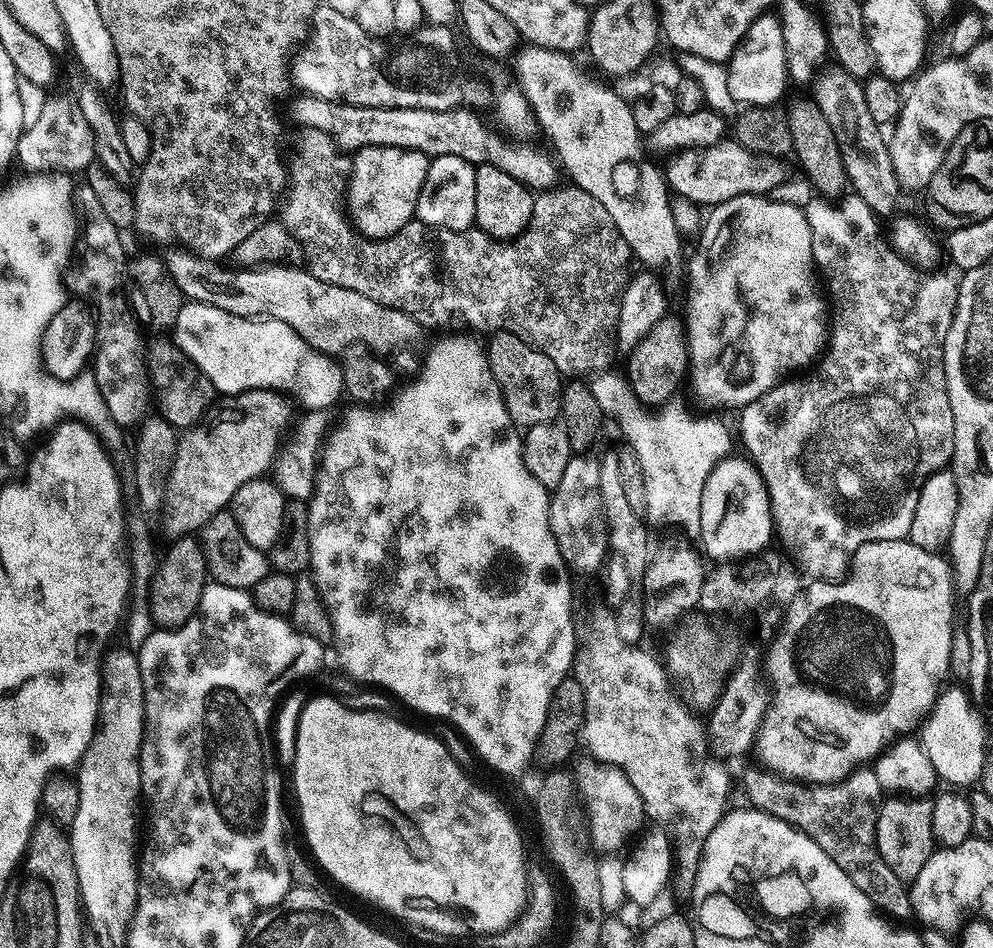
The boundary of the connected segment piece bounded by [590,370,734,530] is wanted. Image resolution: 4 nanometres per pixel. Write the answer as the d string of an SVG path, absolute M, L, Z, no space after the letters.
M616 370L593 375L590 387L605 417L620 427L623 439L642 466L647 519L673 520L692 530L699 529L702 486L706 486L706 478L712 467L733 451L733 433L731 436L727 426L712 416L699 419L690 416L676 402L669 402L653 410L636 397L627 375L620 373L619 376Z

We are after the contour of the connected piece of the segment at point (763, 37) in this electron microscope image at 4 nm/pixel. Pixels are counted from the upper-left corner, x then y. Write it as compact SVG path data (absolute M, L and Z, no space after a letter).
M772 14L759 16L746 30L740 45L732 52L726 62L730 94L737 105L771 104L780 102L784 87L790 84L787 68L786 50L783 48L782 26Z

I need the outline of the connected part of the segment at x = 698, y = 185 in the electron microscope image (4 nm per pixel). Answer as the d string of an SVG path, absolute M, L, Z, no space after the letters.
M725 138L709 148L686 148L683 152L675 153L669 160L672 160L666 167L669 187L675 191L677 188L681 197L697 206L715 206L742 194L771 194L774 186L778 186L786 178L784 160L779 155L752 152L732 138Z

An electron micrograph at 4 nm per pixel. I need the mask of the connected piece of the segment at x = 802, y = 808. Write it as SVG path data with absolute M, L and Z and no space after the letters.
M767 770L759 771L750 773L744 780L744 792L748 795L747 803L751 807L761 808L768 814L782 818L782 822L799 828L811 840L818 842L818 846L822 846L822 850L826 850L826 854L830 854L830 858L834 858L834 862L838 862L838 866L846 870L850 882L854 882L854 886L858 886L858 890L862 890L862 894L866 894L872 905L885 916L896 922L904 922L907 921L904 920L907 916L913 915L912 898L905 881L900 880L898 874L894 874L894 870L890 870L890 866L882 862L882 854L878 854L876 827L882 803L882 789L878 786L875 771L854 771L838 784L806 784L799 780L781 778Z

